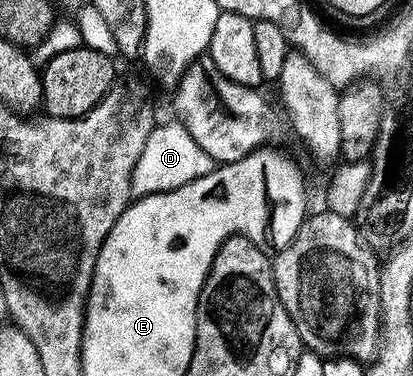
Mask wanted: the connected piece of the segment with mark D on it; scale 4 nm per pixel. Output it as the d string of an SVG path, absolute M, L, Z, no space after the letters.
M172 121L169 127L157 126L155 133L146 141L146 149L142 149L142 157L134 169L132 178L132 194L136 197L145 195L165 195L168 191L177 191L211 171L215 171L217 163L212 160L188 130L179 122Z

